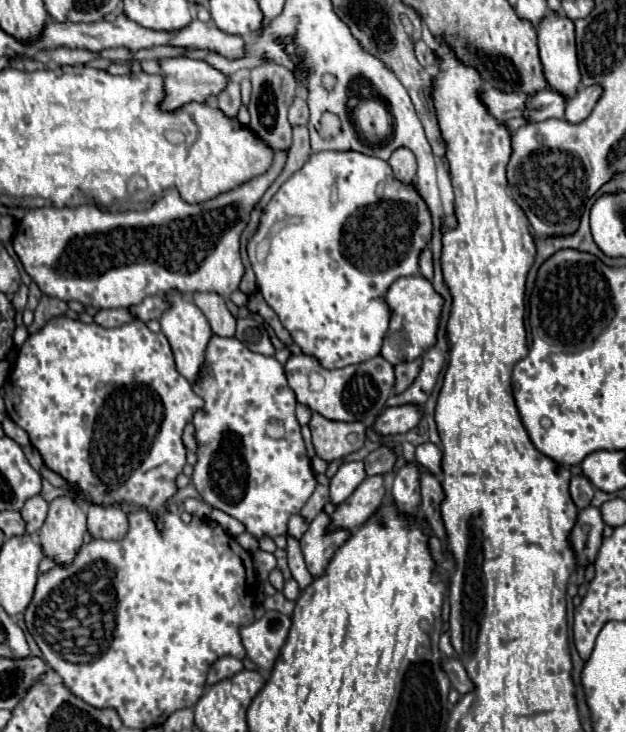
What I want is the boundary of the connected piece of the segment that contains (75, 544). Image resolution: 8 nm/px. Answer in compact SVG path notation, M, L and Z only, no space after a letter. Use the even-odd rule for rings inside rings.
M60 497L50 503L48 517L38 531L38 541L46 557L56 565L72 565L86 533L86 515L74 499Z

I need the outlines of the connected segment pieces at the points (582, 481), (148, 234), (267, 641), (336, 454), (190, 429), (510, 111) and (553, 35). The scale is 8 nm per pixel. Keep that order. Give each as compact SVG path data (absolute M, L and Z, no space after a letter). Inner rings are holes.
M572 477L570 495L572 495L572 501L576 503L576 507L584 509L590 505L590 501L594 497L594 487L586 477Z
M278 151L274 155L272 167L264 175L254 177L248 183L198 205L182 201L176 189L166 189L164 195L146 211L110 213L98 209L96 205L30 209L18 225L12 245L20 263L24 265L24 271L32 277L40 291L62 301L80 301L82 305L92 305L96 309L114 309L132 307L148 295L166 295L172 291L208 291L228 297L238 289L244 275L244 265L240 259L240 235L250 221L250 213L266 193L270 183L280 175L284 163L286 153Z
M266 611L260 621L240 627L240 637L246 655L260 669L270 671L280 653L280 647L286 641L288 629L290 629L290 617L278 611Z
M312 413L310 431L312 431L312 443L316 449L316 455L328 463L358 451L366 439L366 425L364 423L360 423L360 421L356 421L356 423L330 421L318 413ZM352 431L360 437L358 443L354 443L354 445L348 443L348 439L346 439L346 435Z
M189 423L184 429L182 440L186 449L195 453L197 450L197 443L194 437L194 431L195 429L193 424Z
M484 89L480 97L486 103L488 111L498 121L510 121L514 117L522 117L528 101L526 93L504 93L498 89Z
M548 13L538 23L538 47L540 47L540 59L544 65L544 75L548 79L548 85L554 91L560 91L564 97L576 95L576 85L580 83L580 71L578 71L578 57L576 57L576 41L574 41L574 23L560 13Z

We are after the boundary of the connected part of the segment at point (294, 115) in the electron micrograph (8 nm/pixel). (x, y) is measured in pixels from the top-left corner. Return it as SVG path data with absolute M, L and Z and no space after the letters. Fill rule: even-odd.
M296 95L294 97L294 103L288 111L288 119L290 119L290 125L306 125L308 123L308 105L306 105L306 99Z

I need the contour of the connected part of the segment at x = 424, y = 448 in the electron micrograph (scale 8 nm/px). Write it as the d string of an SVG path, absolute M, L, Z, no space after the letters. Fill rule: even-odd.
M424 443L424 445L418 445L416 447L416 461L428 469L432 475L442 475L442 469L440 469L440 461L442 461L442 451L432 445L432 443Z

